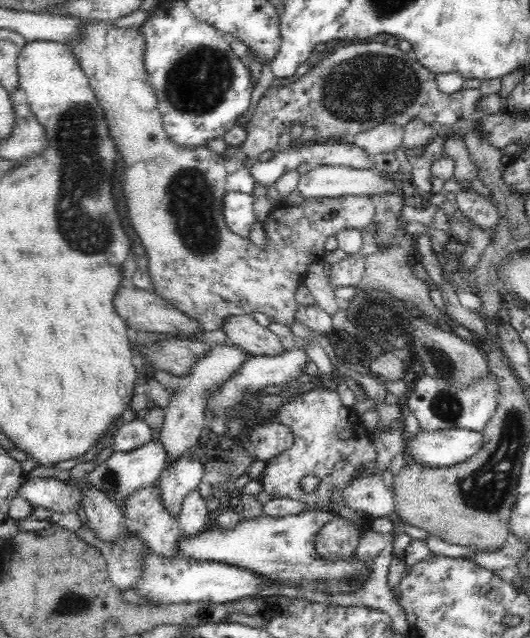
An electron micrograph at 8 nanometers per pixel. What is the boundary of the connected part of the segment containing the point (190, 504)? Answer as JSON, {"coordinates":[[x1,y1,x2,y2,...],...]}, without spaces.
{"coordinates":[[195,488,184,497,181,513,177,516,181,528,181,536,192,537,206,529,207,515,210,512,205,506,205,500]]}

